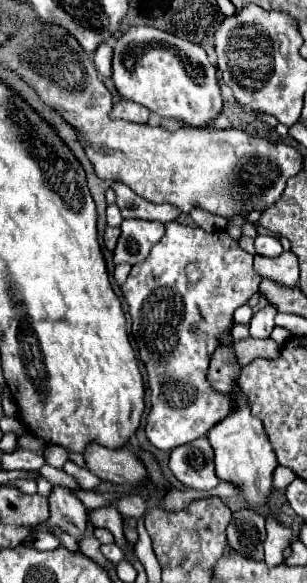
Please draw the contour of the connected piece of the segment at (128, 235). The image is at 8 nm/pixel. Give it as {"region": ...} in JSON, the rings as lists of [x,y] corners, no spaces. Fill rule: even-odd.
{"region":[[[123,220],[121,236],[113,254],[115,264],[127,262],[137,264],[149,256],[149,250],[165,236],[163,222],[149,222],[149,220]]]}

